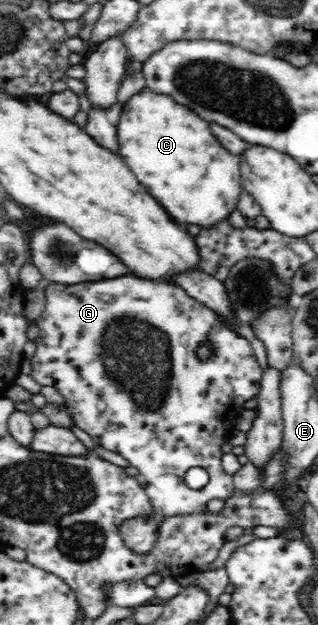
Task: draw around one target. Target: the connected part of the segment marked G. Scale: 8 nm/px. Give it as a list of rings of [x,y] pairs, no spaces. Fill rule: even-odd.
[[[123,274],[119,277],[99,278],[98,280],[85,280],[78,282],[57,282],[50,281],[44,289],[45,309],[44,313],[35,321],[39,328],[40,338],[37,340],[37,353],[32,358],[33,371],[31,376],[41,386],[53,386],[59,389],[78,427],[88,433],[95,442],[101,444],[105,449],[121,454],[131,465],[139,469],[139,479],[145,485],[149,494],[151,507],[148,513],[129,517],[119,523],[117,530],[123,545],[138,554],[151,551],[159,537],[161,537],[161,525],[167,519],[171,519],[174,513],[187,513],[193,510],[204,510],[207,508],[207,501],[213,498],[223,499],[227,497],[233,489],[232,476],[227,475],[221,467],[220,456],[223,455],[221,445],[228,439],[230,433],[235,430],[235,423],[243,410],[245,401],[254,397],[259,389],[259,381],[262,377],[261,363],[257,361],[257,355],[253,351],[253,345],[249,339],[241,337],[232,331],[221,319],[217,317],[216,311],[206,303],[198,301],[197,298],[187,294],[185,288],[176,284],[171,279],[147,278],[132,274]],[[207,350],[207,354],[201,356],[200,352]],[[193,467],[202,467],[207,473],[207,483],[193,489],[185,481],[185,473]]]

